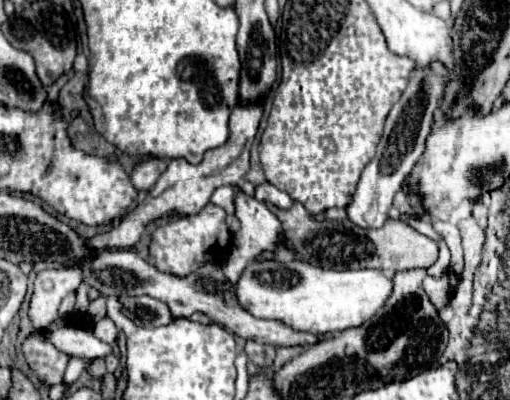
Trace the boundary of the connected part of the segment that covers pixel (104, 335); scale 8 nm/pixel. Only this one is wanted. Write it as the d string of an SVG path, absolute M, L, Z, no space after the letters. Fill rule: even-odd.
M105 317L104 319L102 319L94 327L93 333L100 340L104 342L108 342L112 346L114 354L116 354L118 358L120 357L121 353L118 345L116 344L118 330L111 319L109 319L108 317Z

